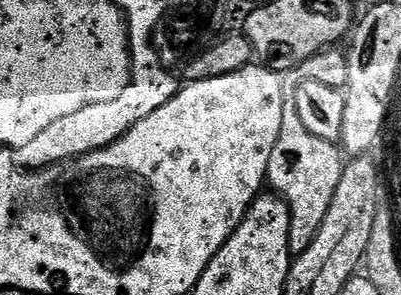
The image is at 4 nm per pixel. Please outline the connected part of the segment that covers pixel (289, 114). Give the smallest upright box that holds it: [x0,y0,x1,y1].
[266,48,348,255]

